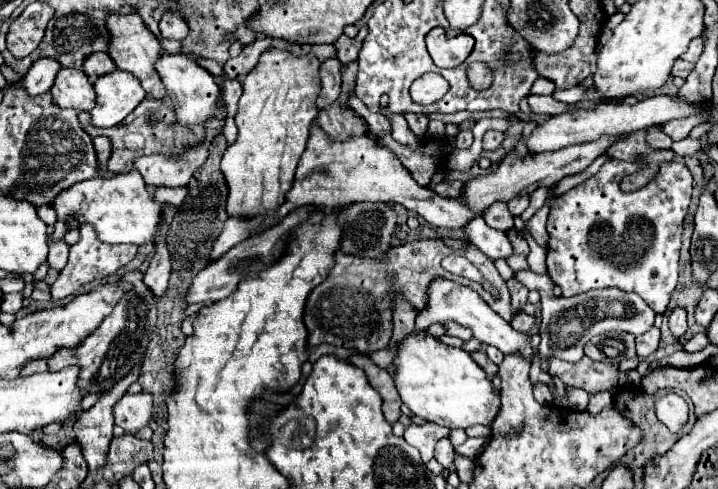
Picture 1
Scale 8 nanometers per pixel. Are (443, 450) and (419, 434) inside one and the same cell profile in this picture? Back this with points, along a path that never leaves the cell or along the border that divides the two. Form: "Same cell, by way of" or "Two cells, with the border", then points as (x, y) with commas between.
Two cells, with the border (434, 457), (434, 448), (437, 444), (437, 441), (440, 441), (443, 437), (448, 437)

